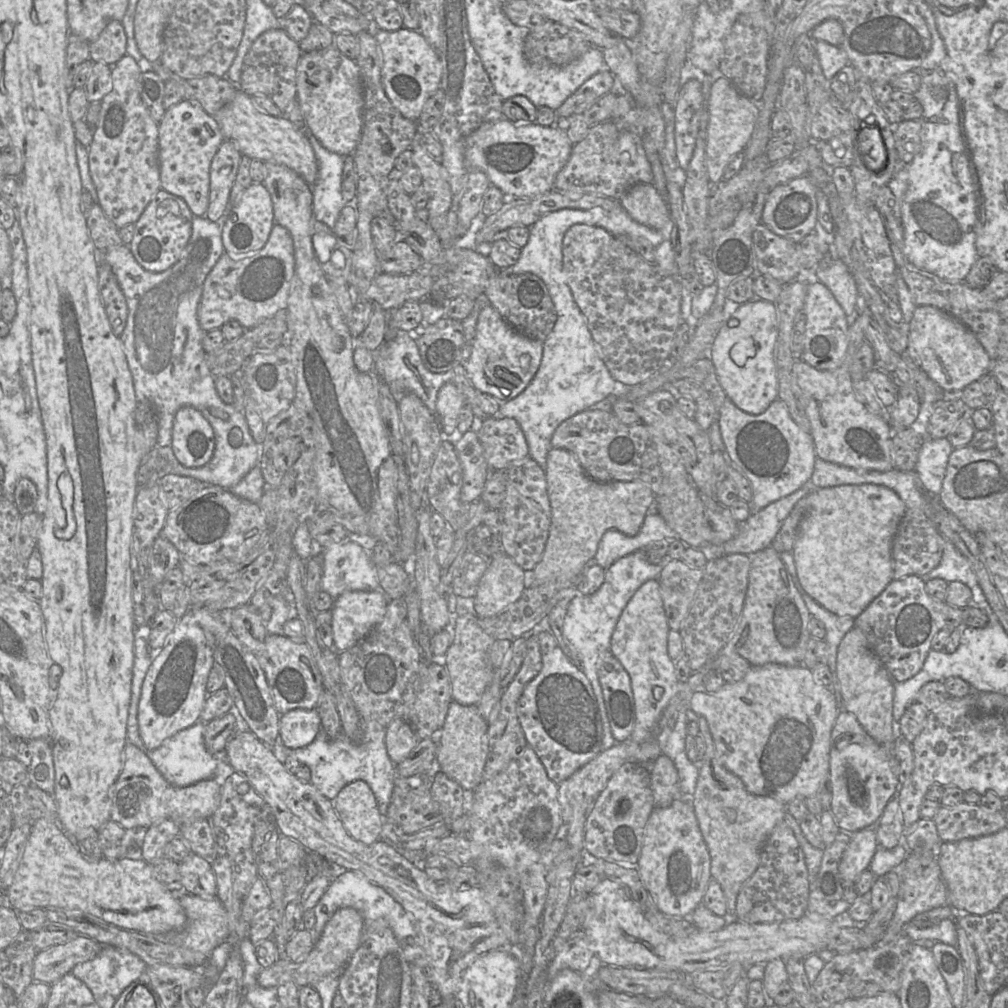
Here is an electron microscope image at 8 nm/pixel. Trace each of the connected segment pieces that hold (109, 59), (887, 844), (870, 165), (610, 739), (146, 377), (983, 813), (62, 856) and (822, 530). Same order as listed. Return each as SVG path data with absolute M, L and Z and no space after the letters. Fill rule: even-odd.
M111 21L101 32L98 39L89 45L92 62L115 65L126 54L127 37L121 21Z
M892 798L887 803L875 831L878 847L892 849L903 844L905 827L898 798Z
M878 127L862 128L858 134L858 151L865 167L873 172L886 169L887 149Z
M639 550L617 560L606 569L605 580L601 587L591 595L577 594L571 600L563 623L563 636L579 654L579 668L589 679L596 696L602 721L602 749L607 750L618 743L611 732L602 687L597 673L597 661L606 651L610 651L611 636L618 619L634 593L646 581L659 578L663 564L648 561L646 550Z
M194 216L190 240L181 258L169 269L163 272L149 272L143 269L126 244L99 251L99 264L102 260L111 267L127 302L128 318L119 338L132 374L137 402L149 401L156 410L159 426L157 438L159 448L157 451L168 461L172 470L171 474L189 476L203 482L205 485L217 485L225 489L231 489L252 468L259 464L261 445L257 444L253 439L244 412L236 410L233 404L224 403L218 395L215 377L208 369L206 363L207 353L202 345L205 331L198 321L198 306L205 279L224 252L222 229L218 224L209 220L206 216ZM183 406L192 406L200 411L209 421L214 431L214 454L211 460L202 467L188 468L181 465L171 447L175 415Z
M964 801L952 807L941 806L933 821L941 842L957 842L987 836L1007 827L1004 812L990 810L980 804L968 804Z
M45 817L38 818L33 822L31 826L28 842L26 844L23 857L15 872L12 884L6 891L6 896L10 902L11 907L16 911L31 910L34 908L62 908L68 910L80 910L85 913L89 913L103 920L104 922L112 924L118 928L129 931L136 931L144 934L151 934L155 936L166 934L171 931L180 930L185 926L187 921L185 911L178 901L177 892L170 891L162 883L160 883L154 876L151 865L145 860L143 860L142 858L130 859L126 857L122 857L118 860L108 860L103 857L99 860L89 860L80 853L73 838L62 829L57 820L47 819Z
M877 484L840 485L833 487L815 488L807 497L807 512L803 516L796 535L792 556L799 582L804 591L819 605L837 616L857 618L868 605L879 596L893 579L892 543L899 523L907 507L893 490Z

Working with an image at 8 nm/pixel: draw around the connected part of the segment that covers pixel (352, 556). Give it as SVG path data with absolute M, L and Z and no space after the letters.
M349 540L323 549L321 589L334 599L346 591L379 590L377 566L371 553Z

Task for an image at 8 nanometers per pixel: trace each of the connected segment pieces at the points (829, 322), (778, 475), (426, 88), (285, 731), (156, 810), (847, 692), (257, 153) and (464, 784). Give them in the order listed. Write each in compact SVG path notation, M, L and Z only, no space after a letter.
M817 279L809 280L803 312L806 332L802 360L819 370L839 367L848 345L848 317L830 289Z
M727 397L719 410L719 423L728 456L751 483L751 513L792 494L810 481L817 458L812 436L796 424L778 397L759 415L742 411Z
M404 27L395 31L378 29L374 38L382 53L381 77L387 97L405 118L418 121L426 101L441 88L439 55L418 30Z
M296 708L280 715L280 738L287 748L297 749L309 745L320 730L321 718L316 709Z
M127 742L123 751L122 770L110 789L110 820L124 829L132 829L149 828L163 819L171 819L178 826L198 818L210 819L219 806L220 791L221 785L214 778L185 787L172 785L141 749Z
M853 627L842 639L837 654L837 675L844 709L852 713L861 727L880 744L893 744L900 736L893 719L894 683L891 675L870 649L863 632Z
M238 90L232 101L213 117L225 140L233 142L242 155L253 160L284 165L300 175L310 186L318 176L318 163L313 148L299 129L283 116L273 117L256 107L251 97Z
M452 701L437 737L438 768L464 790L474 790L483 781L489 750L488 726L478 705L464 706Z

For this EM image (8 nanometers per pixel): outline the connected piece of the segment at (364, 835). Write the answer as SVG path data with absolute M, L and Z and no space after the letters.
M355 780L344 786L333 803L352 838L367 845L381 838L384 819L365 781Z

